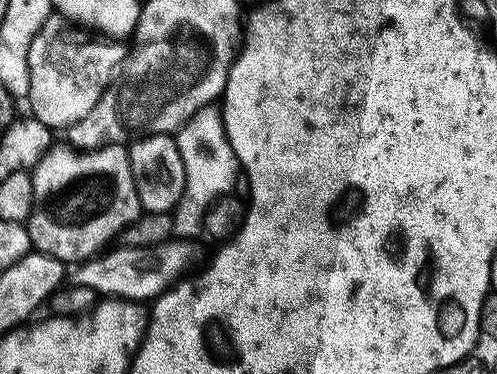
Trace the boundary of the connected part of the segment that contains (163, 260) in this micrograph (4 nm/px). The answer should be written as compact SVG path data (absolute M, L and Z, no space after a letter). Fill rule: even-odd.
M167 241L153 247L123 246L117 251L108 249L91 259L85 259L75 268L75 286L94 289L100 297L133 301L155 300L157 295L161 295L172 285L176 277L174 275L187 265L193 244L188 241Z

